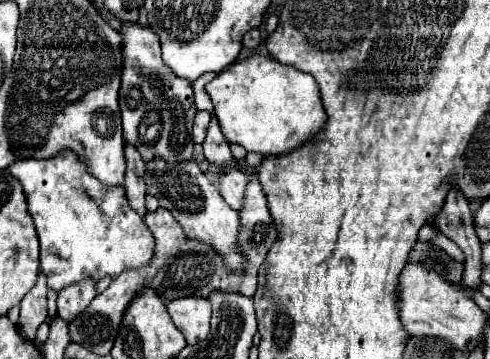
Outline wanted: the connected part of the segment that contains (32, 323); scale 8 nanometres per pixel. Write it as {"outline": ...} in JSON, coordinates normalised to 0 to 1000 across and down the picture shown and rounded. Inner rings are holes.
{"outline":[[[82,758],[73,797],[49,825],[49,841],[41,841],[41,891],[37,919],[49,942],[69,947],[69,930],[86,897],[98,891],[98,852],[94,852],[94,769]]]}

